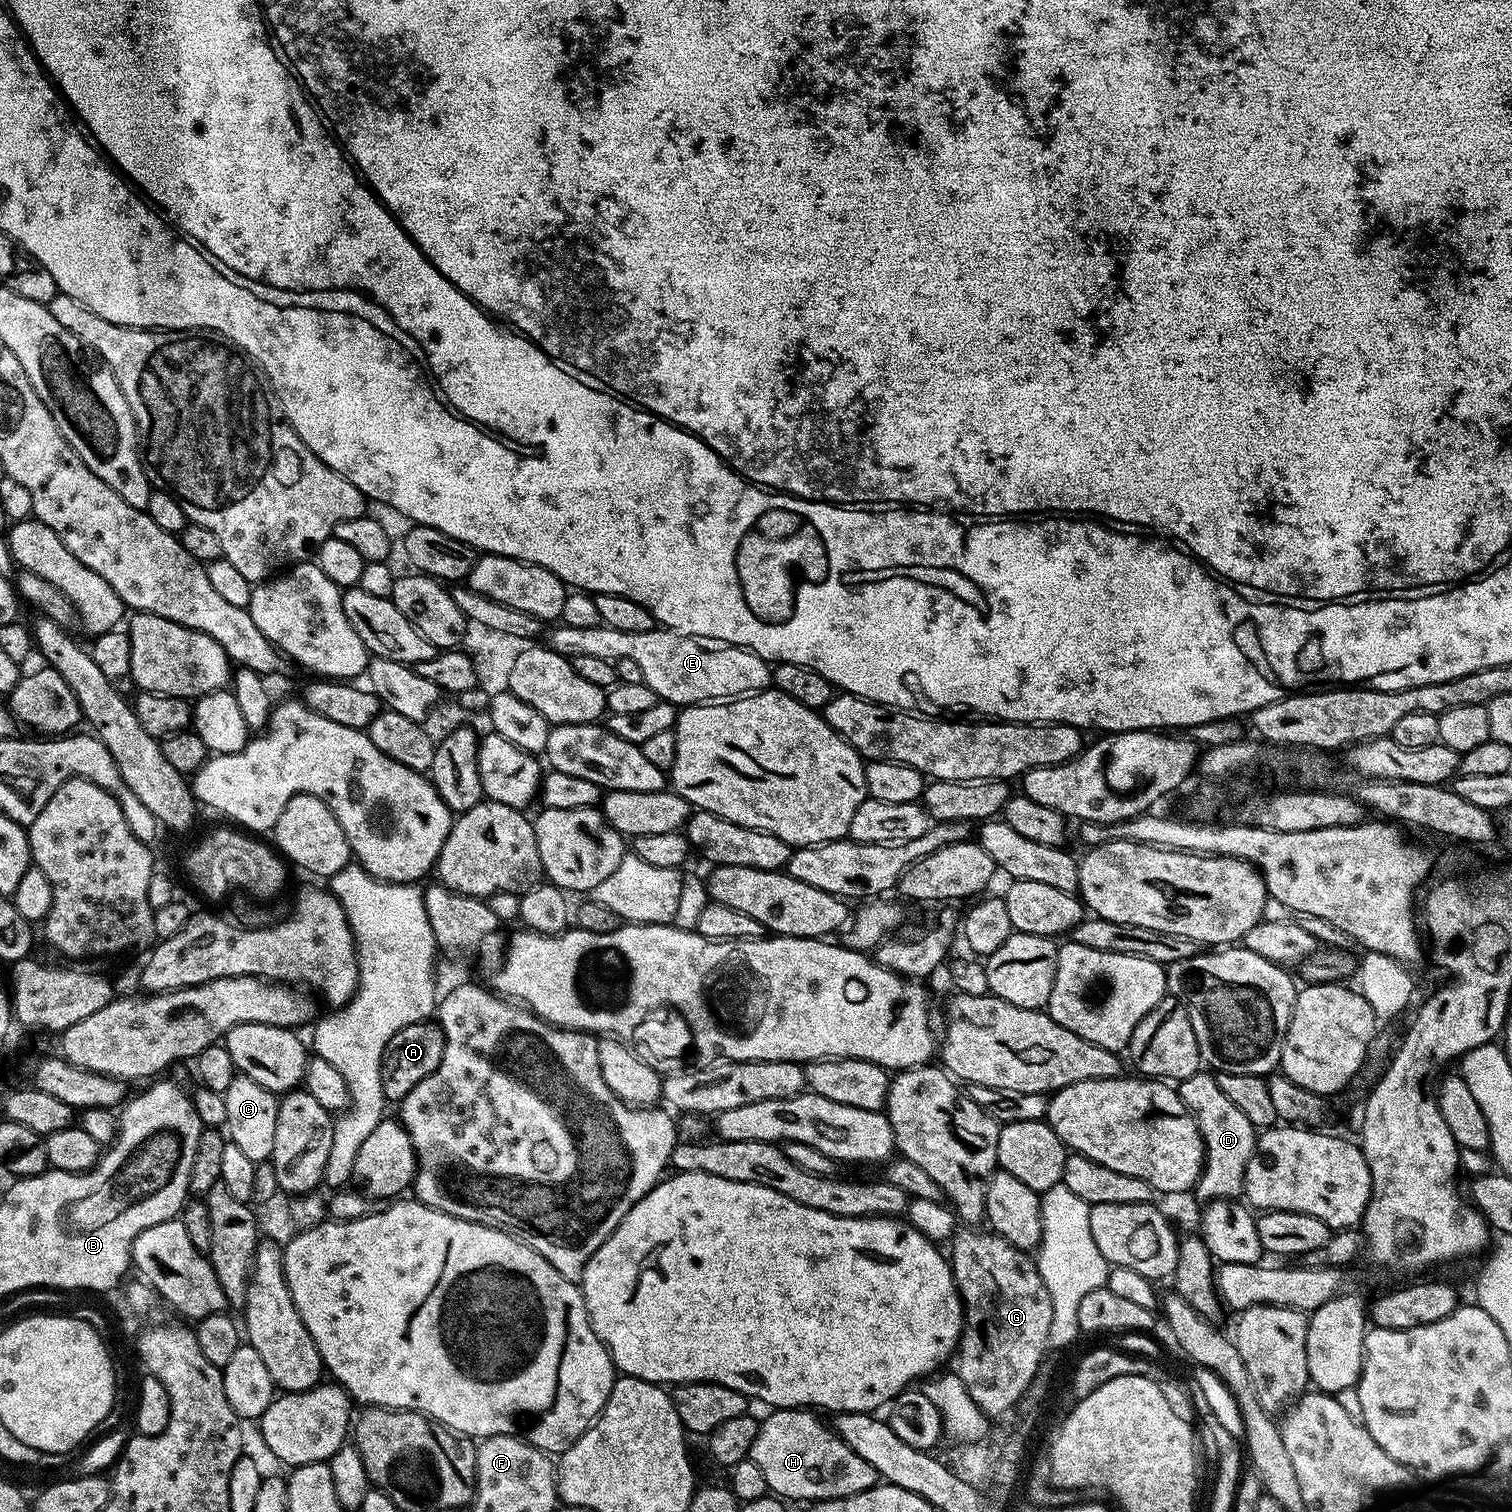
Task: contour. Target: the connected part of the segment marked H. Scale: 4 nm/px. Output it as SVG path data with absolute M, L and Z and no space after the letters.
M777 1408L760 1420L750 1458L766 1478L769 1493L785 1501L819 1502L846 1498L878 1483L874 1466L858 1458L831 1427L819 1420L817 1413L802 1408Z

